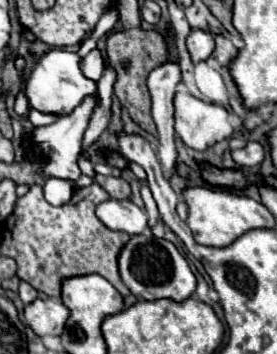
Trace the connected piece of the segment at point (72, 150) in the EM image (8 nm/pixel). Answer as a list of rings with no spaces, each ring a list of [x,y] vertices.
[[[84,100],[82,108],[76,108],[70,116],[60,116],[54,124],[50,126],[42,126],[42,128],[34,128],[30,134],[30,152],[40,156],[42,160],[38,160],[40,168],[38,174],[48,180],[48,178],[62,178],[62,180],[78,180],[78,176],[82,174],[78,168],[78,154],[80,154],[80,144],[82,144],[82,136],[84,130],[88,128],[88,120],[90,114],[94,110],[94,100]]]

